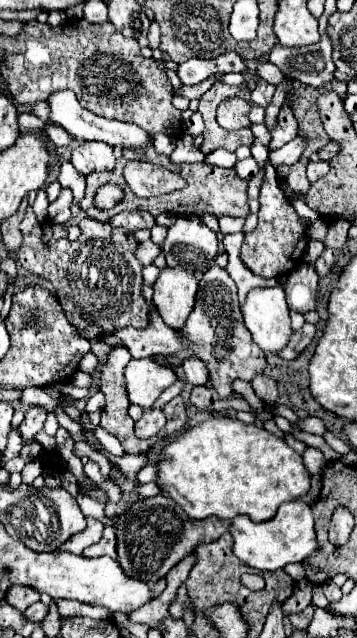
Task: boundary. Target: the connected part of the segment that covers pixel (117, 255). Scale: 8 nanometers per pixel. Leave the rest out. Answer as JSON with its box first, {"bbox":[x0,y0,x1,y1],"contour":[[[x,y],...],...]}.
{"bbox":[16,204,148,338],"contour":[[[28,204],[26,216],[20,224],[22,230],[22,246],[16,252],[18,262],[22,264],[22,268],[26,268],[32,274],[38,274],[46,280],[50,280],[58,292],[58,300],[62,304],[62,310],[68,318],[68,322],[84,336],[84,338],[96,338],[102,334],[112,334],[118,328],[126,328],[126,326],[134,326],[134,328],[146,328],[148,326],[148,310],[146,310],[146,302],[140,296],[140,286],[142,286],[142,264],[138,262],[136,248],[138,242],[134,238],[132,232],[128,232],[126,228],[114,228],[112,224],[102,224],[96,220],[82,220],[80,224],[82,234],[78,236],[78,240],[70,242],[68,238],[60,238],[56,240],[52,246],[42,242],[42,226],[36,222],[36,216]]]}

